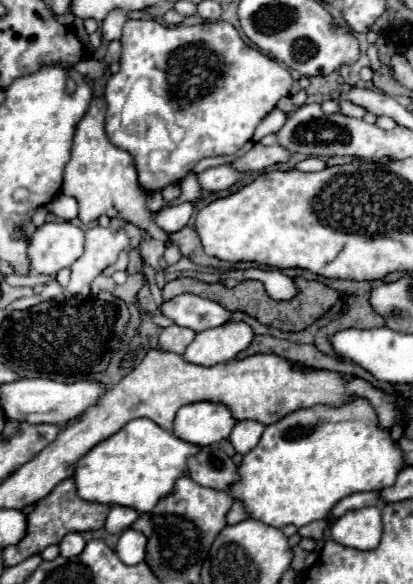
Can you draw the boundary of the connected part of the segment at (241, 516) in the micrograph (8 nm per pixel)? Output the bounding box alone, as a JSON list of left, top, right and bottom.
[228,499,250,525]

